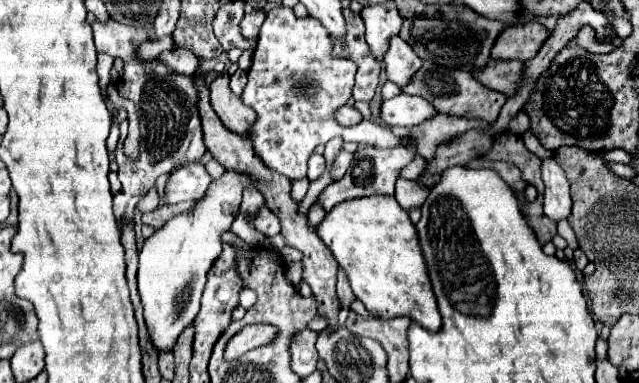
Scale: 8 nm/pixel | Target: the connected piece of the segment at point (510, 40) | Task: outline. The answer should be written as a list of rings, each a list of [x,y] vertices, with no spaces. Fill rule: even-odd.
[[[538,21],[506,27],[492,47],[492,59],[528,61],[540,51],[548,33],[550,31]]]

